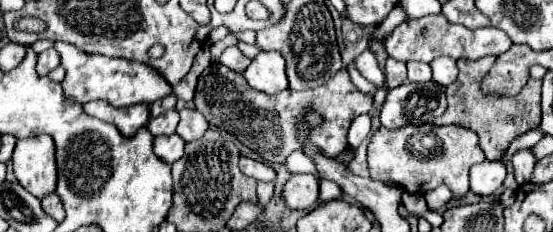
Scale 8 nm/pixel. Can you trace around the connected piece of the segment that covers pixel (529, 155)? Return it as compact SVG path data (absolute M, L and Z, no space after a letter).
M523 148L523 150L517 150L511 158L513 162L513 168L515 168L515 178L519 184L525 184L529 182L531 178L531 172L533 172L533 166L535 166L535 154L533 154L533 148Z

